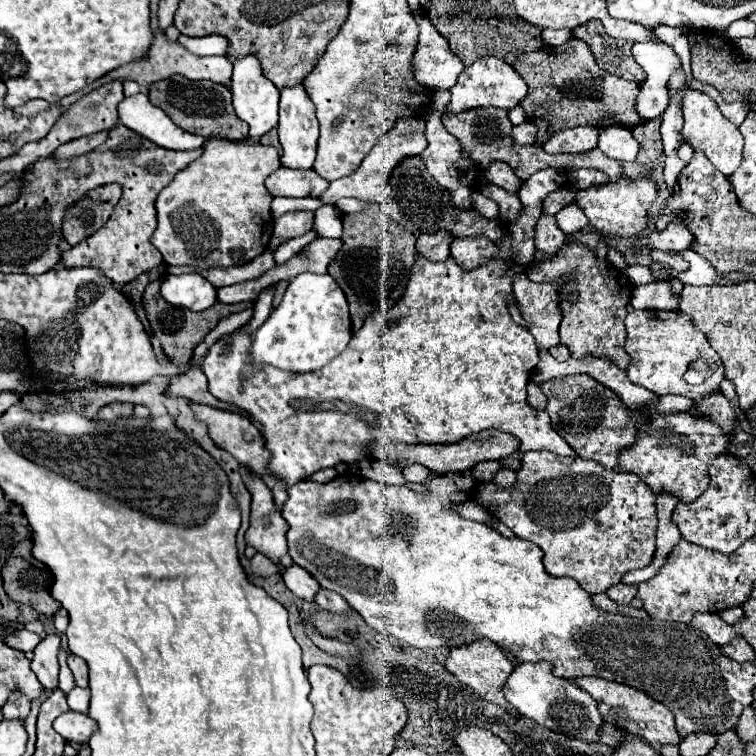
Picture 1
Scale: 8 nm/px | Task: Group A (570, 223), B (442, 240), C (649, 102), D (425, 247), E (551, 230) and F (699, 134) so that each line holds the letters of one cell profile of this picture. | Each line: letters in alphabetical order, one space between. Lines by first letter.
A
B D
C
E
F

